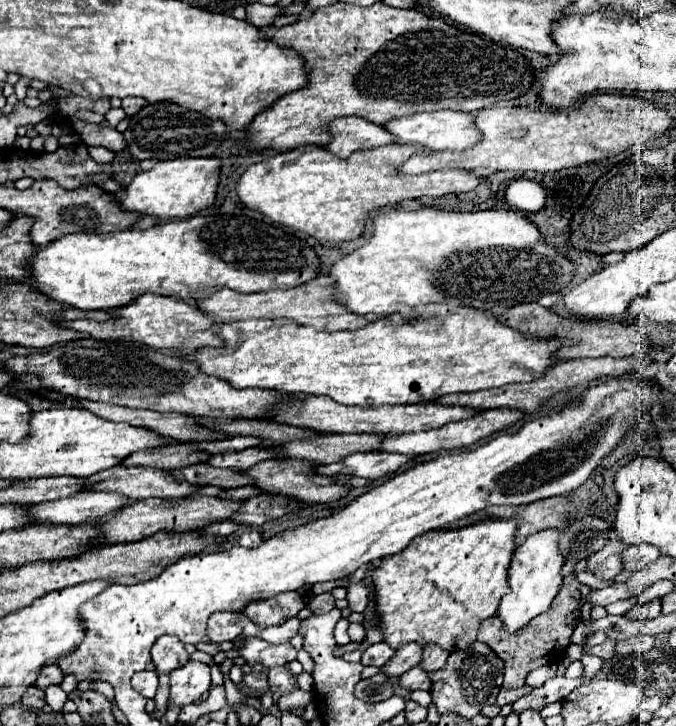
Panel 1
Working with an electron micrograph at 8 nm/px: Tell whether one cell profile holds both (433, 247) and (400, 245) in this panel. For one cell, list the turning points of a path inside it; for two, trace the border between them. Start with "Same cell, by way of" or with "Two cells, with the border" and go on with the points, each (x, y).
Same cell, by way of (413, 251)

